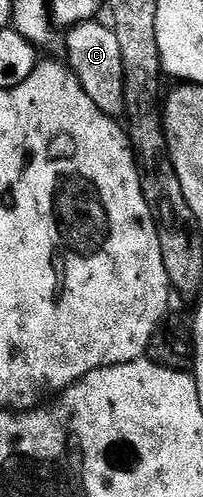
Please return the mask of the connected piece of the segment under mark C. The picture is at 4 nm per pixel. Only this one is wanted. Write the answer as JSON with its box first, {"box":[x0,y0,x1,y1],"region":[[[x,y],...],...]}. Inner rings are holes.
{"box":[64,22,126,117],"region":[[[98,22],[79,23],[78,26],[71,27],[65,32],[66,56],[64,59],[80,81],[84,93],[92,97],[94,104],[106,115],[118,117],[126,110],[126,82],[120,41],[116,41],[113,26]]]}

